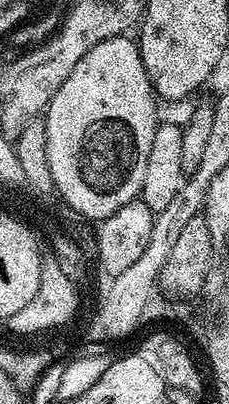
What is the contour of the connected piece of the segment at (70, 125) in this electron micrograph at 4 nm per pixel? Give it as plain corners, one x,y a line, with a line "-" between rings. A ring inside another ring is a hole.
119,36
109,38
96,48
84,52
80,56
79,64
80,82
72,80
60,84
56,96
52,96
50,106
56,114
47,117
47,160
51,169
52,180
57,197
63,203
75,209
87,220
101,220
112,216
116,208
135,201
141,195
144,184
144,168
148,168
148,152
152,148
152,136
156,136
156,128
160,124
158,118
159,99
150,83
148,72
144,68
144,60
138,51
138,43
133,37
-
74,86
74,88
73,88
-
100,122
100,124
96,124
-
104,124
108,124
108,140
114,144
104,144
104,148
114,150
100,150
104,154
98,164
104,166
102,178
102,192
92,190
92,184
86,186
84,180
62,180
62,136
76,136
76,146
84,144
82,140
104,132
-
66,132
66,134
62,134

